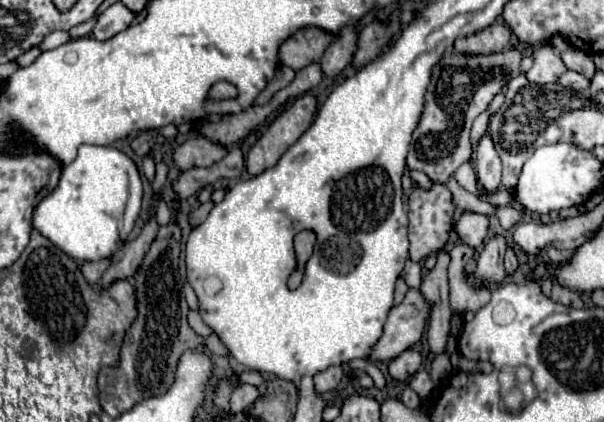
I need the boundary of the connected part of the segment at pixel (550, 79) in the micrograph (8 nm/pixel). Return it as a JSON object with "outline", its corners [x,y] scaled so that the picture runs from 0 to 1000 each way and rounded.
{"outline":[[[897,104],[884,114],[884,156],[871,171],[871,180],[884,199],[921,199],[927,175],[937,166],[940,161],[934,156],[927,128],[911,104]]]}

